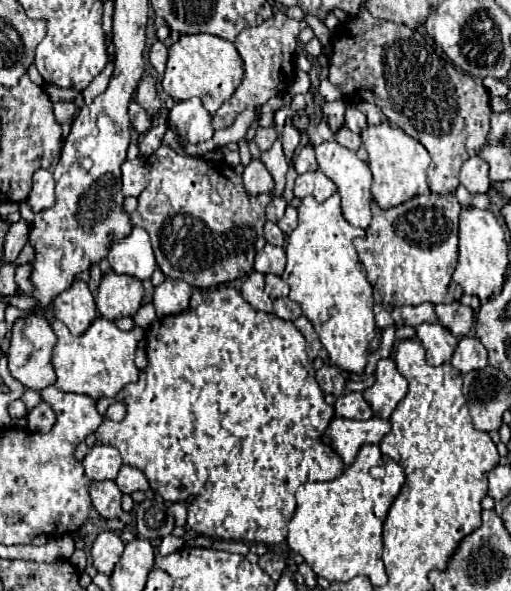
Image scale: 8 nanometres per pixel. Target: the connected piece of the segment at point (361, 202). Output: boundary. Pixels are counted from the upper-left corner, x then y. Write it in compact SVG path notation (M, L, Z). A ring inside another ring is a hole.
M325 141L319 147L315 147L317 153L317 163L319 163L319 171L323 171L339 189L341 195L341 207L343 207L343 215L345 219L355 225L355 227L363 227L367 229L371 223L371 169L365 161L361 161L355 151L339 145L337 141Z

